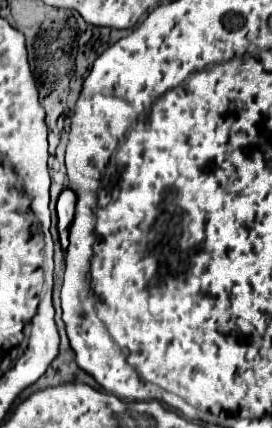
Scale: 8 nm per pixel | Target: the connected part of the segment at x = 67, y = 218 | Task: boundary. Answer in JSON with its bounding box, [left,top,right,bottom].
[58,188,76,244]

